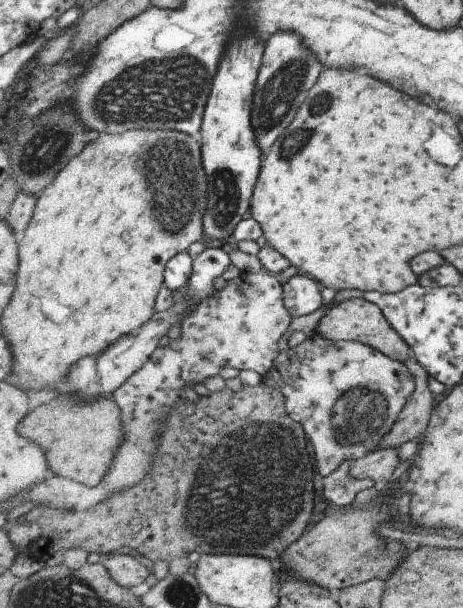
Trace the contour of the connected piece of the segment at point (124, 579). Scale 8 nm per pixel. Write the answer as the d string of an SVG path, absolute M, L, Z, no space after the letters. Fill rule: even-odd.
M113 554L105 560L102 559L102 562L121 587L130 588L133 585L145 583L152 572L149 567L145 567L139 559L135 559L130 554Z

